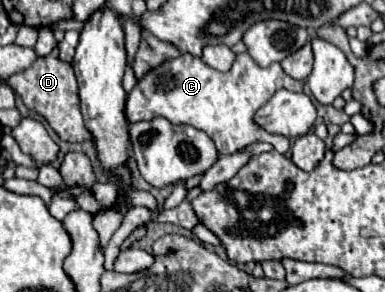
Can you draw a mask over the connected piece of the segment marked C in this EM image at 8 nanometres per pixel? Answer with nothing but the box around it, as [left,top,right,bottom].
[127,54,303,154]

